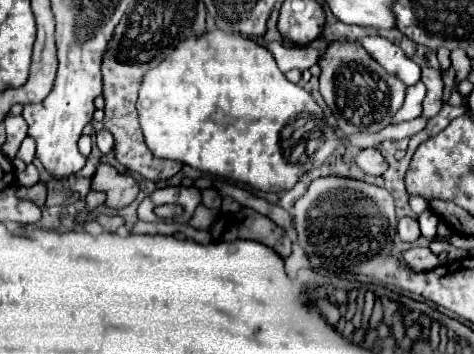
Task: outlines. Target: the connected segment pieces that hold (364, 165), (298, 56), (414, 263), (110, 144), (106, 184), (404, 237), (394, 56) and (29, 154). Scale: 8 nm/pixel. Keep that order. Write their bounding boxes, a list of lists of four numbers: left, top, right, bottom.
[[356,148,388,174],[268,42,322,72],[402,246,440,272],[96,130,114,154],[92,162,140,208],[398,218,420,242],[360,36,420,86],[16,138,34,164]]

